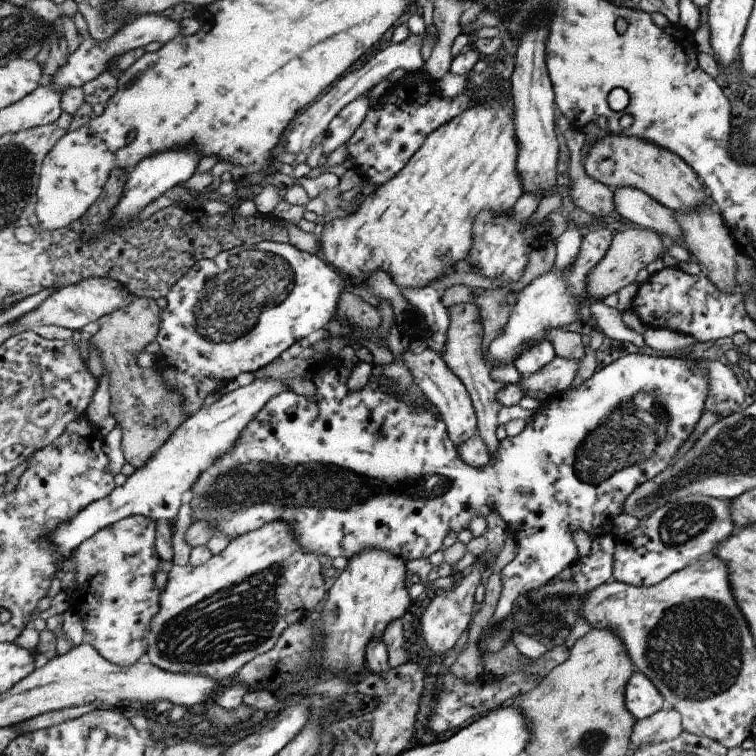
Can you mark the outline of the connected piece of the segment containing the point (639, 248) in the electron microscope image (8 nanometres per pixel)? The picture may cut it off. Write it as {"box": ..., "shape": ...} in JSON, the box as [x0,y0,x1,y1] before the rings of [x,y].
{"box":[589,228,666,301],"shape":[[[630,228],[624,232],[618,232],[602,262],[590,272],[589,297],[594,301],[603,301],[608,296],[618,293],[620,288],[632,284],[642,268],[646,268],[650,262],[663,256],[666,248],[661,238],[656,232],[642,230],[642,228]]]}

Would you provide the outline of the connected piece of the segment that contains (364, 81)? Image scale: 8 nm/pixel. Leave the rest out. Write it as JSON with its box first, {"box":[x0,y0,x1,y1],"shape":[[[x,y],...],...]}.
{"box":[283,34,427,159],"shape":[[[410,34],[405,41],[399,44],[391,44],[385,50],[376,53],[359,71],[348,73],[344,80],[339,80],[336,88],[332,88],[328,92],[328,96],[323,96],[316,104],[311,105],[305,112],[300,112],[296,116],[296,124],[288,129],[288,136],[285,136],[283,150],[292,152],[292,154],[298,155],[299,159],[302,159],[304,155],[309,153],[310,148],[318,142],[318,138],[329,130],[331,122],[334,122],[334,119],[349,104],[364,97],[364,94],[368,94],[372,88],[376,88],[382,80],[386,80],[388,76],[400,68],[409,72],[419,72],[425,69],[427,63],[424,61],[422,48],[424,48],[424,37]]]}

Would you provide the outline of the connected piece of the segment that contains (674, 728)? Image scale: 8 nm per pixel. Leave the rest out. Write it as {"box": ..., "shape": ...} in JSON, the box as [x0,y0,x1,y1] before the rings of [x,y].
{"box":[628,708,682,754],"shape":[[[672,708],[660,709],[656,714],[635,723],[628,752],[630,754],[644,744],[674,740],[682,731],[680,714]]]}

